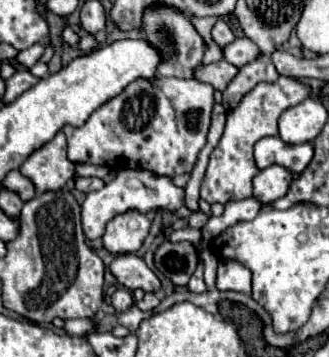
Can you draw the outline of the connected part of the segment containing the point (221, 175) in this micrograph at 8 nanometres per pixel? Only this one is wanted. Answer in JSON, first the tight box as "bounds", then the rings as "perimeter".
{"bounds":[201,75,311,203],"perimeter":[[[279,75],[275,83],[257,83],[249,93],[243,95],[239,105],[227,113],[227,125],[223,137],[209,157],[209,165],[201,183],[201,197],[209,203],[227,203],[229,199],[251,197],[251,181],[257,175],[257,165],[253,161],[253,145],[263,139],[277,135],[277,119],[281,111],[311,97],[311,87],[295,77]]]}

